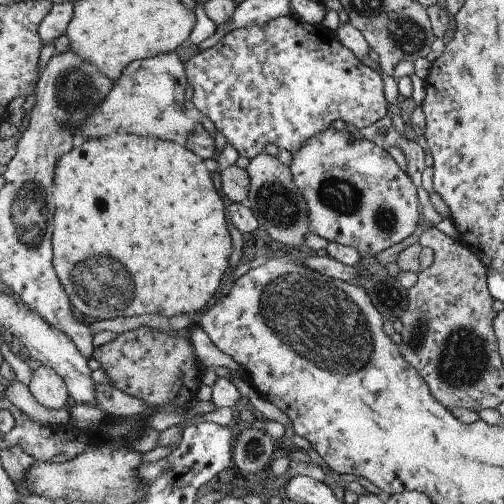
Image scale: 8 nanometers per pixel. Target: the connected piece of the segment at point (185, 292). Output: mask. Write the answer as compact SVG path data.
M119 132L99 139L85 139L73 146L70 152L63 154L56 162L52 183L52 198L55 206L53 229L50 244L52 245L52 268L67 294L70 307L75 316L84 322L101 321L104 317L131 317L143 314L157 314L171 318L179 314L193 315L205 308L209 299L217 292L228 259L231 253L231 236L225 222L225 206L217 195L210 173L193 152L181 147L173 141L163 141L154 137L141 137L133 133Z

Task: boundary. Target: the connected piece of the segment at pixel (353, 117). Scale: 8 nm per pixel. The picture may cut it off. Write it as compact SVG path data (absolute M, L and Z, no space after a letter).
M293 14L270 19L263 25L248 25L227 32L217 44L213 44L211 48L206 50L201 50L193 58L189 58L184 64L184 74L186 82L193 87L190 101L193 108L213 123L216 131L223 135L226 144L230 144L235 148L239 157L246 158L248 161L258 156L267 144L276 146L277 151L286 150L291 155L296 154L309 141L309 138L329 129L331 123L335 120L341 120L345 125L350 124L359 131L380 120L390 110L382 92L382 81L376 72L359 62L347 48L344 48L336 40L335 35L329 32L327 28L321 24L306 24Z

